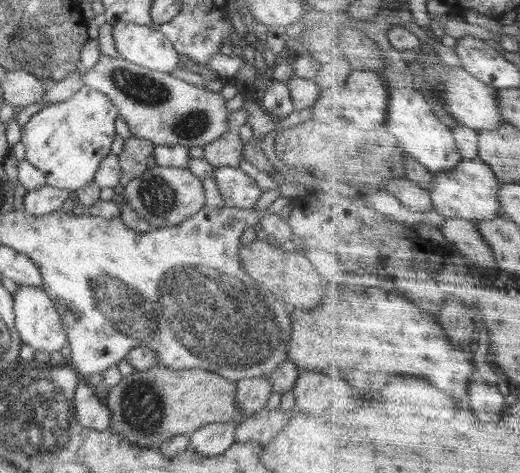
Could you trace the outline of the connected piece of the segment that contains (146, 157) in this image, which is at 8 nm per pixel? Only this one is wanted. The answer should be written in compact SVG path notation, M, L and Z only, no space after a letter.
M133 136L124 141L122 152L118 155L122 171L120 185L127 185L135 177L157 166L153 151L155 144L147 139Z

